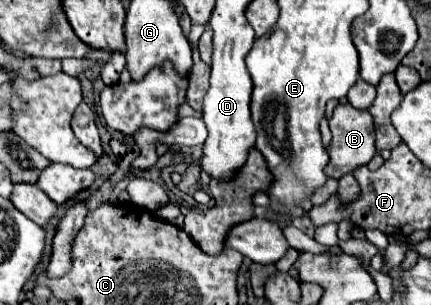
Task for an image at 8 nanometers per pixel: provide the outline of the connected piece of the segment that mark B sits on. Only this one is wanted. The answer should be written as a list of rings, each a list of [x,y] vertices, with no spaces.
[[[341,103],[335,107],[331,119],[329,119],[329,127],[331,127],[331,143],[327,147],[329,151],[329,163],[325,167],[325,175],[333,177],[333,179],[341,179],[347,173],[353,173],[355,169],[367,165],[373,155],[377,153],[375,149],[375,125],[371,119],[369,111],[359,111],[349,103]]]

